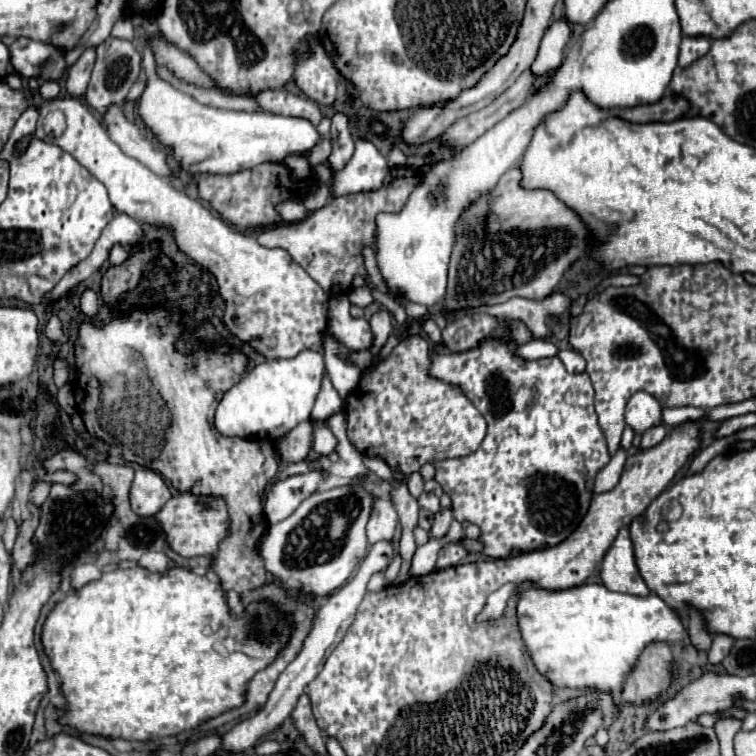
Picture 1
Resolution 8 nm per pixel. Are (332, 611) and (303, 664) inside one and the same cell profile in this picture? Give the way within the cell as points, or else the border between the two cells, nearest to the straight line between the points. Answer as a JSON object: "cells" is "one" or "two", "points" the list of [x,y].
{"cells":"one","points":[[318,638]]}

